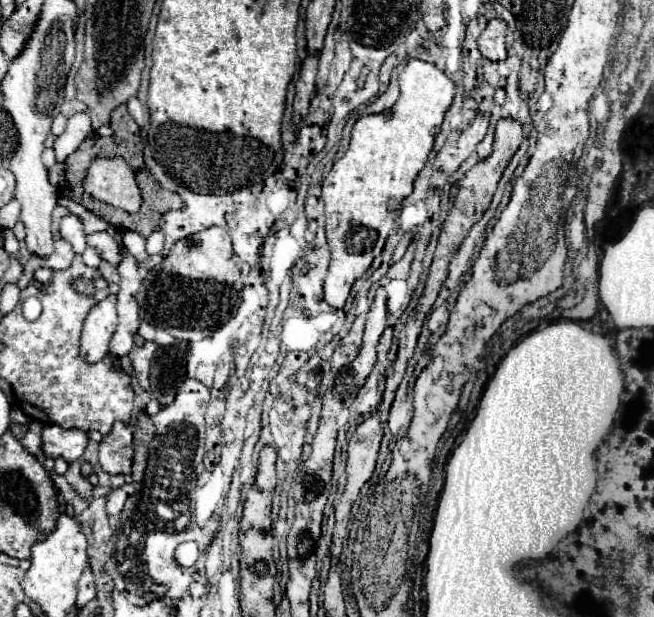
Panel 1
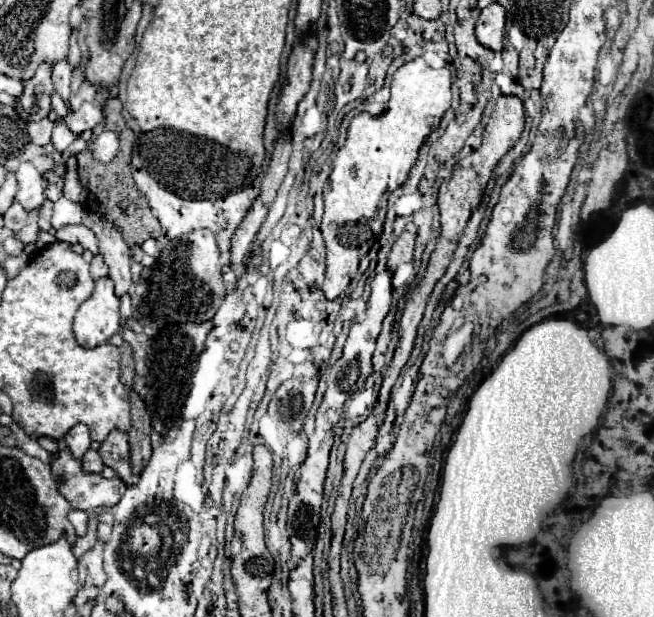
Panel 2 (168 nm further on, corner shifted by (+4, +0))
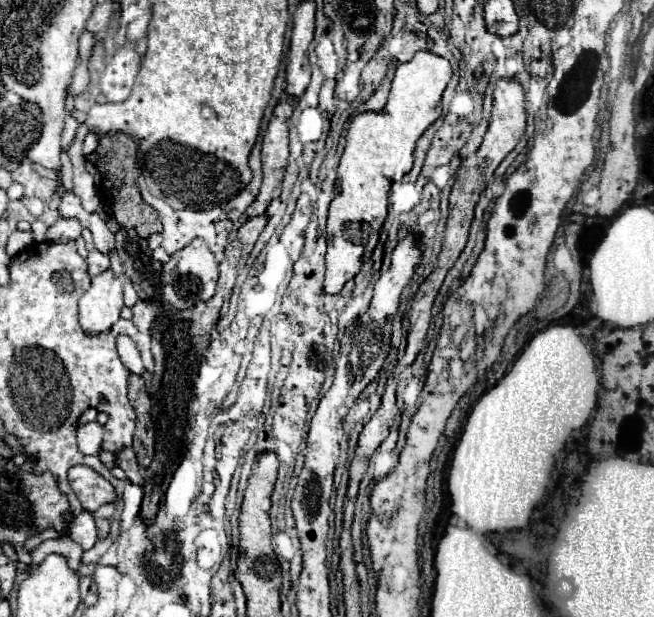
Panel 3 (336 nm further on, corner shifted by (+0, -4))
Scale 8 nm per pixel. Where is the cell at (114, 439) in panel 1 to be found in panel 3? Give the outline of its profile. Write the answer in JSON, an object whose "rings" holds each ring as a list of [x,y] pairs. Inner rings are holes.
{"rings":[[[125,447],[115,453],[115,465],[127,473],[127,479],[131,483],[139,483],[139,465],[131,447]]]}

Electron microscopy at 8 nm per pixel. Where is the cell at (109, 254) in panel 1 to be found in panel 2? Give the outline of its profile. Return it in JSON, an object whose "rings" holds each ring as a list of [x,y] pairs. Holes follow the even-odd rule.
{"rings":[[[63,225],[55,231],[57,241],[69,241],[69,243],[81,243],[83,249],[89,249],[93,253],[99,253],[97,239],[93,237],[93,231],[85,225]]]}

